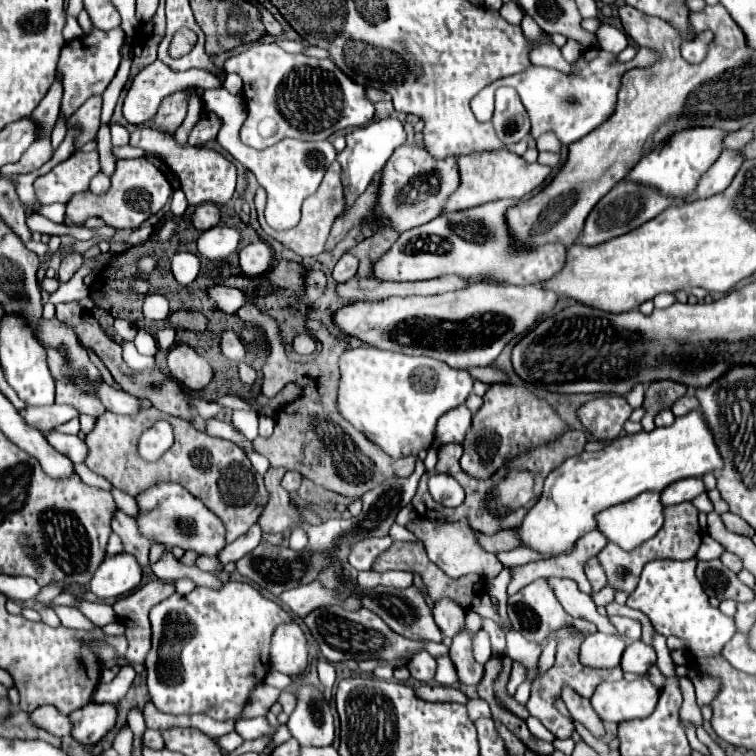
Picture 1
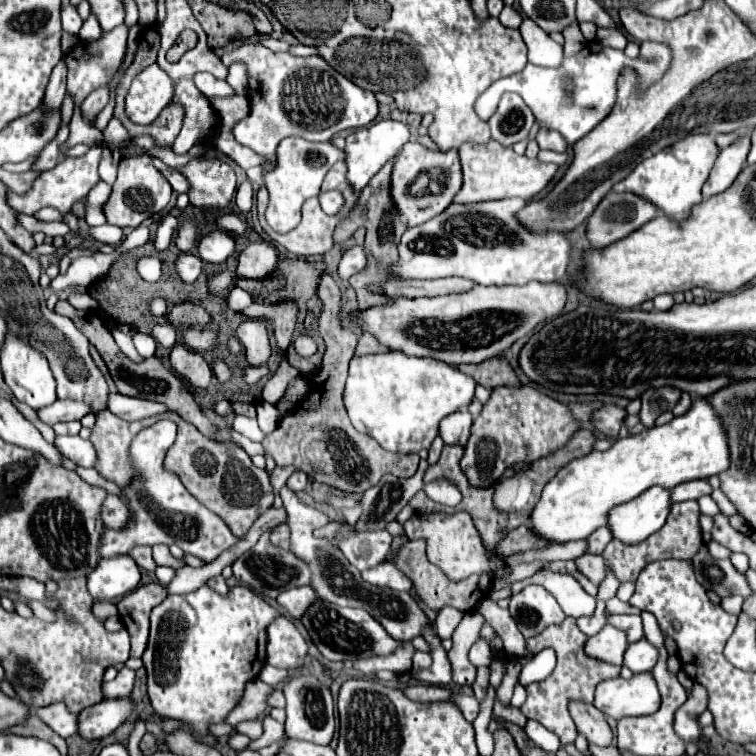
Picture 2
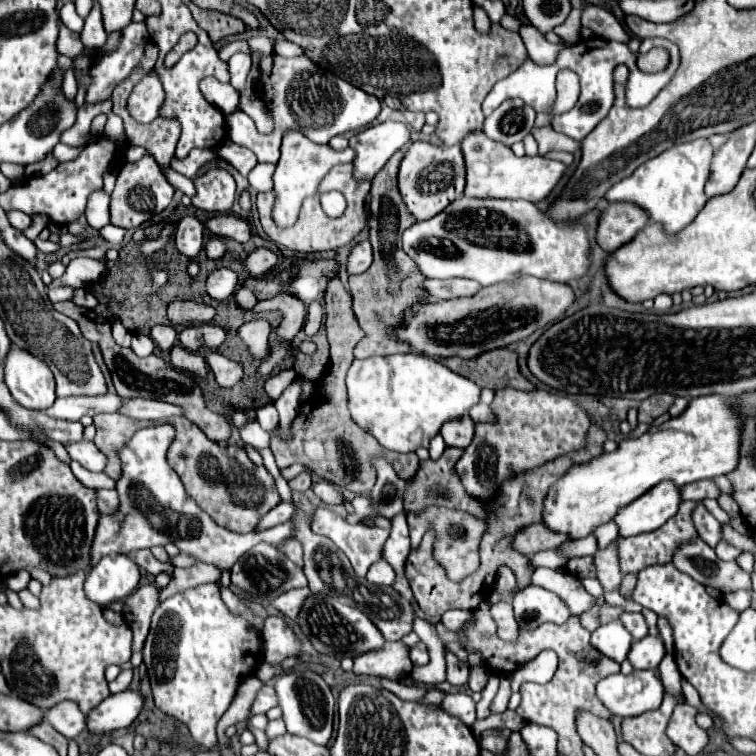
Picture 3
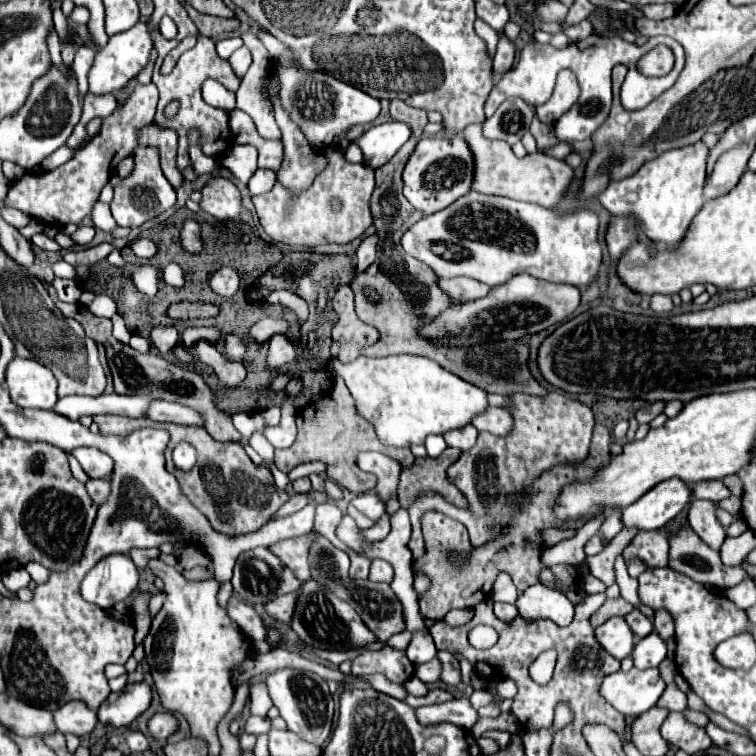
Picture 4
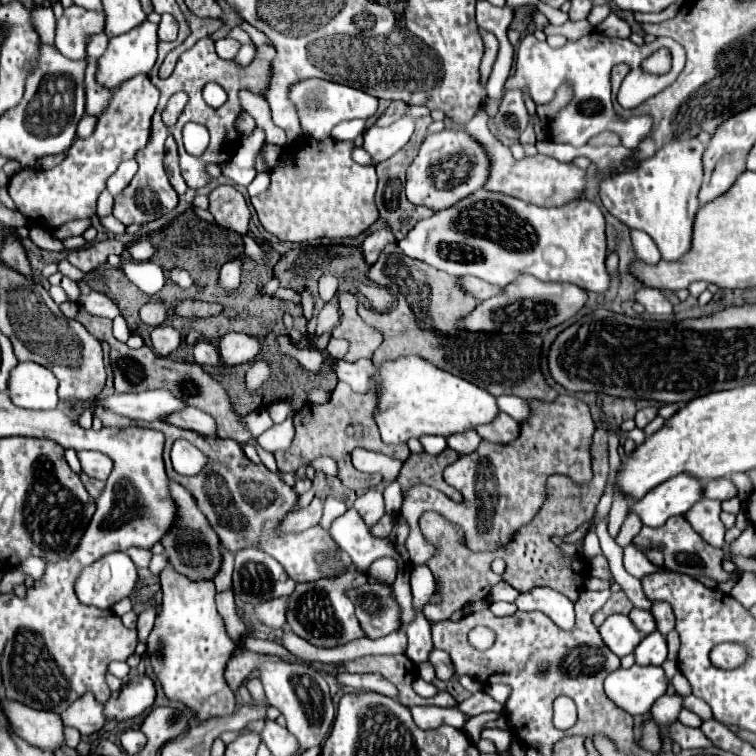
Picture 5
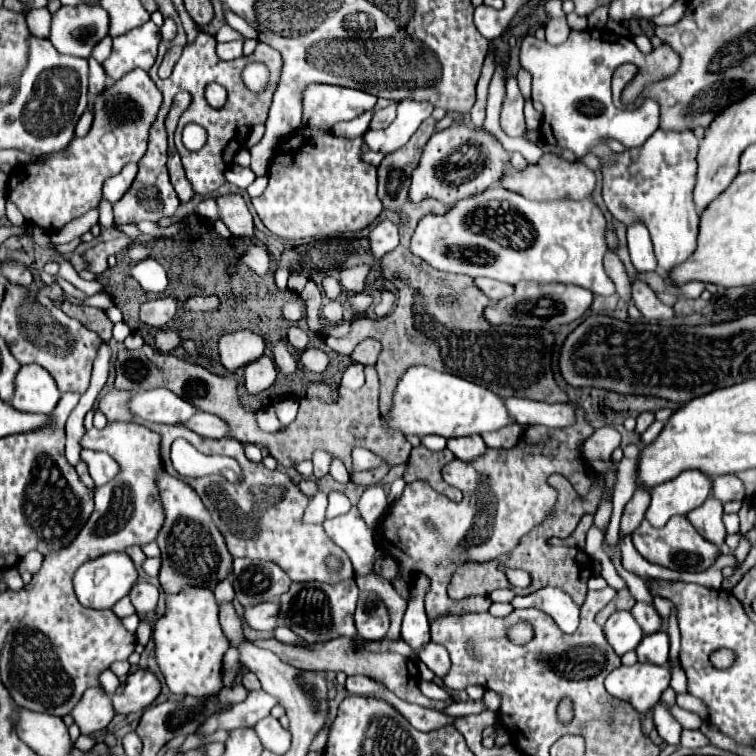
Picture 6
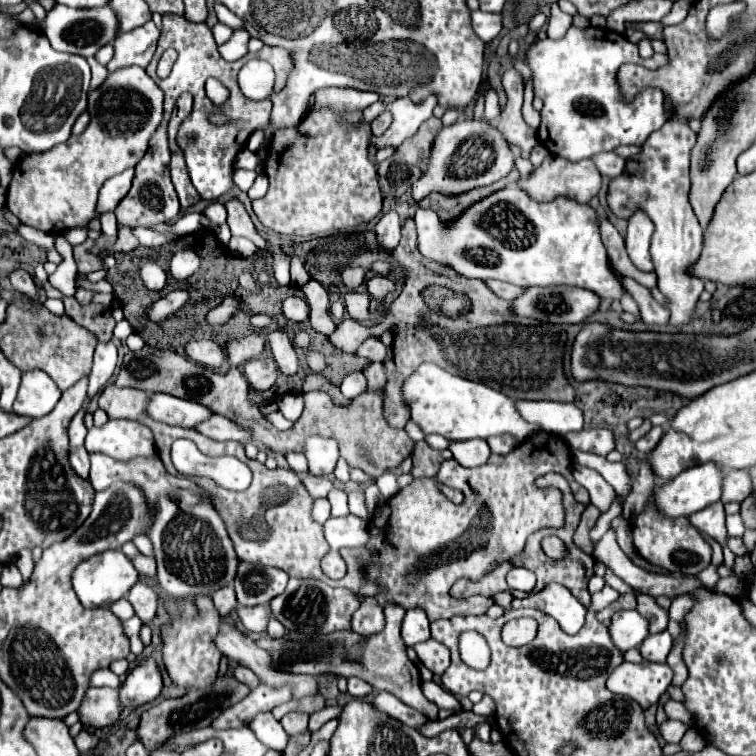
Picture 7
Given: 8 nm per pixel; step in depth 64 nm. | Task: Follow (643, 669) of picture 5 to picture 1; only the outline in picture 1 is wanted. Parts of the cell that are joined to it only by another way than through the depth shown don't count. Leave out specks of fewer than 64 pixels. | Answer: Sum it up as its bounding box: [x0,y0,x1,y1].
[590,678,658,722]

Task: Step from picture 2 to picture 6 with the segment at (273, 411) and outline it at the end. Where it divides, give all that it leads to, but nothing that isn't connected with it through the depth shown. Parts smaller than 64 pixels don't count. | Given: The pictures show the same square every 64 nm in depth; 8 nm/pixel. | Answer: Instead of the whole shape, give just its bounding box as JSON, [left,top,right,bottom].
[274,400,298,426]

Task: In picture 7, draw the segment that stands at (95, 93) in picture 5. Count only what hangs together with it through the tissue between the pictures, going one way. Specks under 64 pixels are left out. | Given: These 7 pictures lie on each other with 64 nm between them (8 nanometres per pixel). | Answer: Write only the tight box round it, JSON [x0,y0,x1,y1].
[88,58,108,90]

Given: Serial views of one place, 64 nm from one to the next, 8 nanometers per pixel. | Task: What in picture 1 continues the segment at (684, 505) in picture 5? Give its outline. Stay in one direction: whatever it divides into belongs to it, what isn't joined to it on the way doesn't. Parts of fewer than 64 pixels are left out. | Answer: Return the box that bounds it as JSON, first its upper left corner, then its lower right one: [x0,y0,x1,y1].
[598,492,662,550]

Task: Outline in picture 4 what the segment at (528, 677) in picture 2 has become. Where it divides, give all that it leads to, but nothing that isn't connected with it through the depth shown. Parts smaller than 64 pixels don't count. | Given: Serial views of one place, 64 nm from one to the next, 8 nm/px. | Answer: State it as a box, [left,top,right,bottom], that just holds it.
[496,650,556,698]

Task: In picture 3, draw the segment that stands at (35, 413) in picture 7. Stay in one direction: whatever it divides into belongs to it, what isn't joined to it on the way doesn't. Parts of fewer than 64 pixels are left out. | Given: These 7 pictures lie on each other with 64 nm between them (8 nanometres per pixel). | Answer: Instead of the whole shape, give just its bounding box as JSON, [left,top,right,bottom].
[4,346,56,410]

